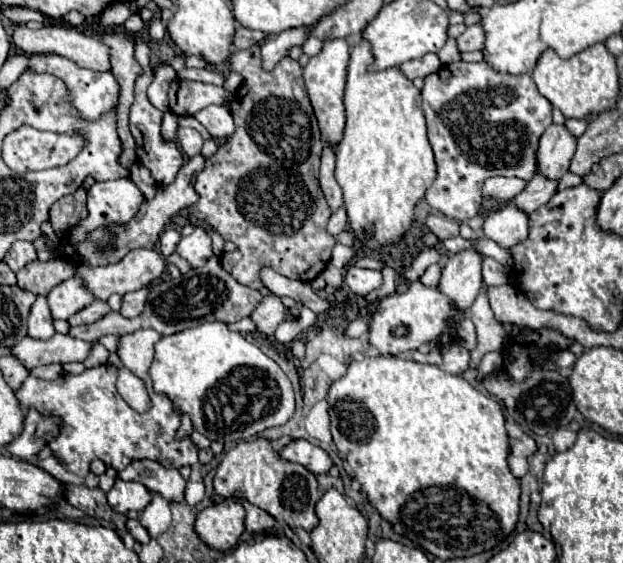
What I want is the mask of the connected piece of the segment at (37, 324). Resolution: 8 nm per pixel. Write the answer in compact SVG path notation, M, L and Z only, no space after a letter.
M38 295L32 309L30 309L30 317L28 317L28 335L34 339L48 339L52 337L54 325L52 325L52 315L50 315L50 307L46 303L44 295Z

